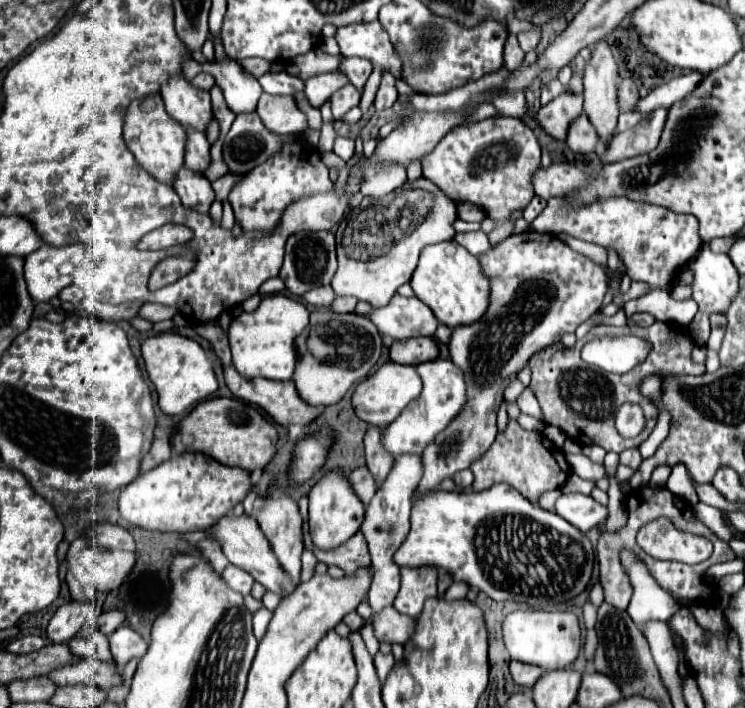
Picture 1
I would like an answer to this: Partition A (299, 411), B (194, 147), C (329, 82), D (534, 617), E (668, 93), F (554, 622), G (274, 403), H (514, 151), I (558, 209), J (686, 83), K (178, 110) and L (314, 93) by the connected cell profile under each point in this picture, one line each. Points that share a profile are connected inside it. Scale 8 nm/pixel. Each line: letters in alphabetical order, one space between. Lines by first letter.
A G
B
C L
D F
E J
H
I
K

